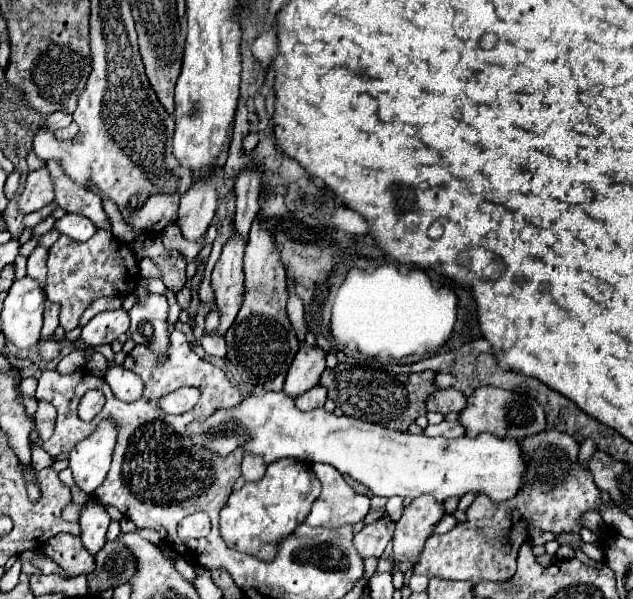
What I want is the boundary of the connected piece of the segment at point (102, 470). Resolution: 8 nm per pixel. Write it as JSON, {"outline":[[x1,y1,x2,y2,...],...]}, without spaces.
{"outline":[[101,421,87,439,79,441,69,451,69,469,73,471,73,479,83,493,91,495,95,487,103,483,109,471,117,433,119,425,115,425,115,421]]}

